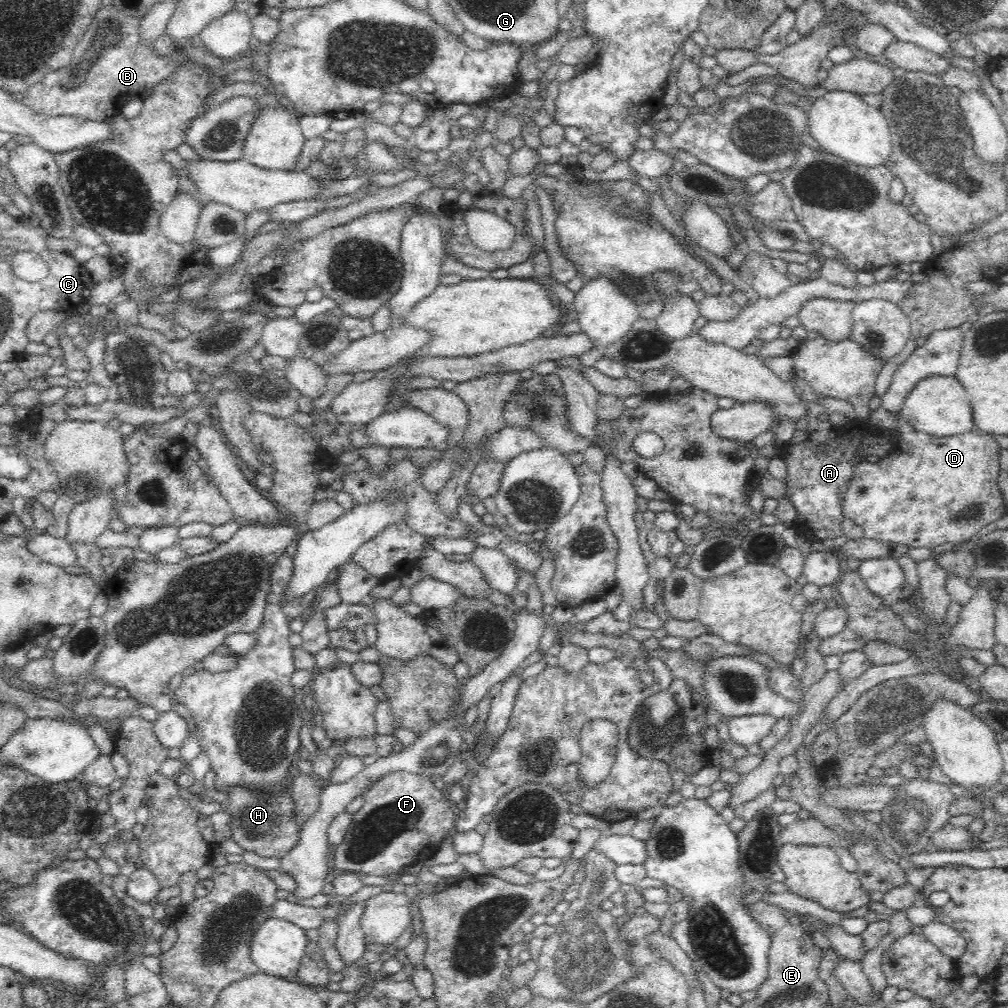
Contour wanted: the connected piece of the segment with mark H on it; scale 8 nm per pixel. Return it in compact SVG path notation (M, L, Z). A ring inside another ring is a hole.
M289 785L280 791L230 787L226 792L231 798L228 809L232 815L229 822L232 825L232 836L245 852L254 852L262 858L280 860L296 846L300 827L294 818L295 810Z

